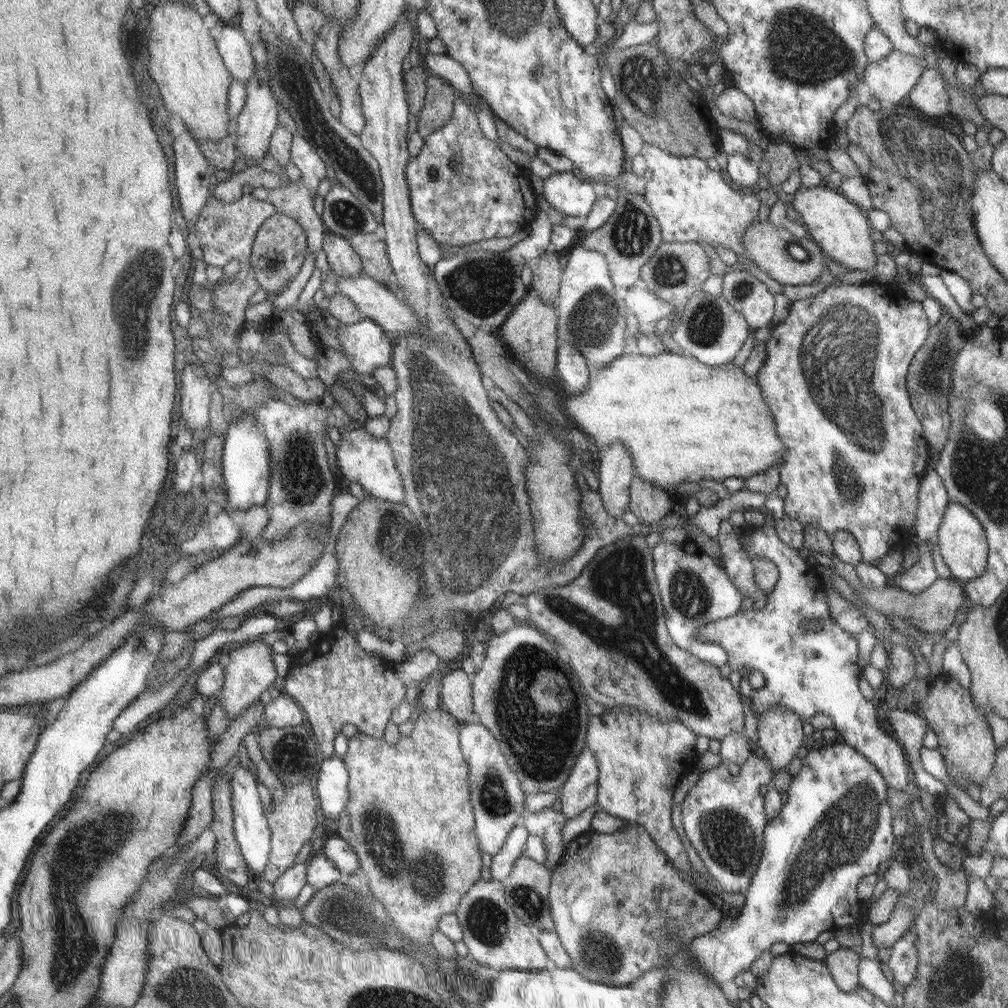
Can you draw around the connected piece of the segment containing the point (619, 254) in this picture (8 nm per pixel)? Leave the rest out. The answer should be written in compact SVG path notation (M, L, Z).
M620 189L616 204L610 219L598 230L587 233L582 245L607 257L612 280L615 280L617 287L626 290L638 285L636 282L640 281L643 264L646 264L658 250L662 237L658 220L652 214L644 195Z

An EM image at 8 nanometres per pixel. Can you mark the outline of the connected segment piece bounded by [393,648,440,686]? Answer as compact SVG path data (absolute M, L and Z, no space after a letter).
M424 648L418 650L411 658L407 657L406 660L395 663L393 670L405 686L410 686L410 684L418 686L423 678L426 679L438 671L438 664L440 664L440 659Z

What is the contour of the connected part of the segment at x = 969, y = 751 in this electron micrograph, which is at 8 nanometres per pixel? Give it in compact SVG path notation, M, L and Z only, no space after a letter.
M935 678L926 697L918 702L917 710L936 733L939 742L937 749L943 754L951 781L964 792L968 791L969 782L981 786L992 774L997 748L991 727L982 711L972 703L969 689L954 679Z

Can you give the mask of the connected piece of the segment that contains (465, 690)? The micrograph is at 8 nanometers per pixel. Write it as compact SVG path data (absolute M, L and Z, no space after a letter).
M462 669L450 671L441 679L441 705L460 723L466 722L472 712L473 682Z

